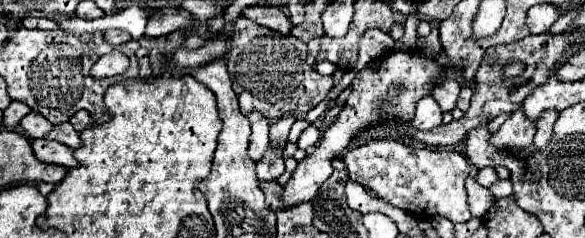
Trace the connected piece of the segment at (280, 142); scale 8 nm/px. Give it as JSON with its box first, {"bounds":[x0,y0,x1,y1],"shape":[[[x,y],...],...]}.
{"bounds":[269,114,295,148],"shape":[[[287,114],[287,116],[281,118],[279,122],[271,124],[271,134],[269,134],[269,138],[271,138],[271,146],[275,146],[275,148],[283,148],[283,146],[287,144],[287,134],[289,134],[289,128],[291,128],[293,122],[295,122],[295,118],[293,118],[291,114]]]}

